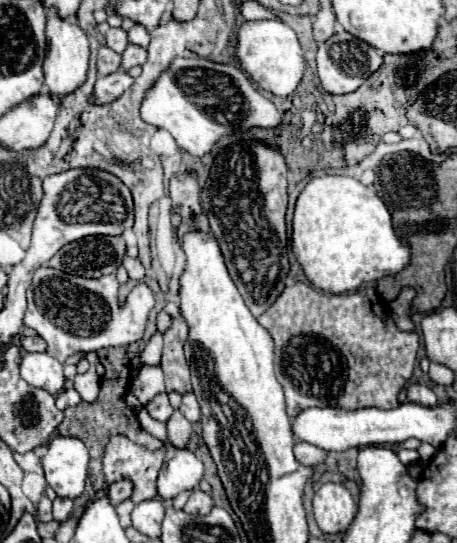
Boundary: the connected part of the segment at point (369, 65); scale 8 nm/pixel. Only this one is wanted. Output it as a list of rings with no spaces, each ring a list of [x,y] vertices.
[[[346,30],[338,32],[318,48],[316,64],[318,64],[320,82],[322,82],[324,90],[330,94],[354,92],[364,84],[364,80],[368,80],[382,66],[382,56],[384,56],[384,52],[380,52],[380,50],[372,48],[370,44],[354,38]]]

